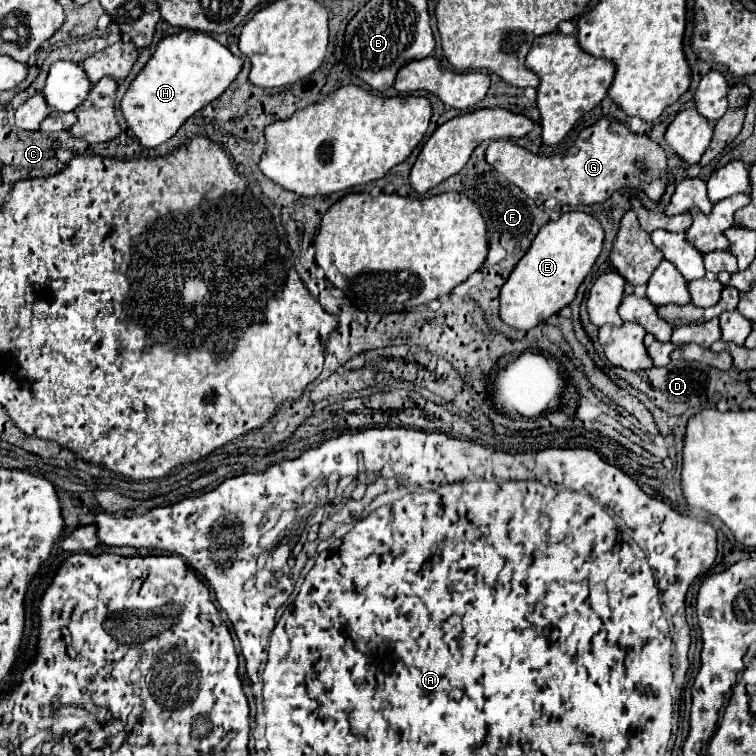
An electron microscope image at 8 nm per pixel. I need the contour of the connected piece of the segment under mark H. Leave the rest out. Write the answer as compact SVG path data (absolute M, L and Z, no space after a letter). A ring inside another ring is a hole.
M181 30L177 34L165 36L159 40L149 62L129 84L121 100L123 118L139 138L141 146L157 148L159 144L167 142L189 116L223 94L239 74L241 66L243 60L233 56L209 34Z

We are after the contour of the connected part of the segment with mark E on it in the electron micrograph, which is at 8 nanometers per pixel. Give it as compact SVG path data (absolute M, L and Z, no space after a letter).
M567 212L555 222L547 222L527 254L517 262L499 294L499 316L515 330L531 330L549 316L565 308L577 294L577 288L593 268L603 246L601 224L585 212Z

